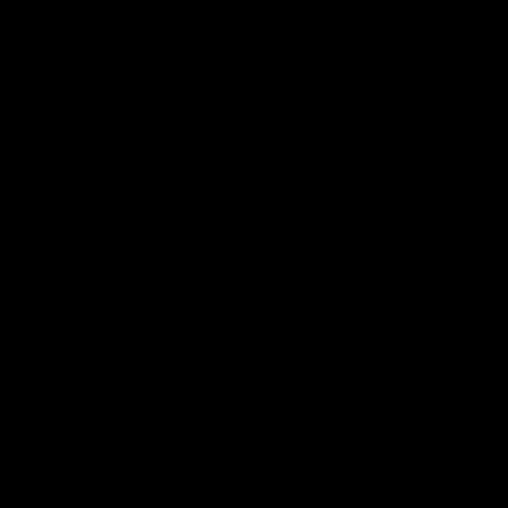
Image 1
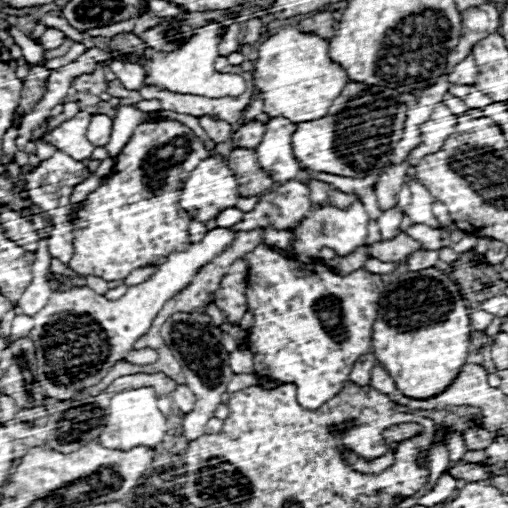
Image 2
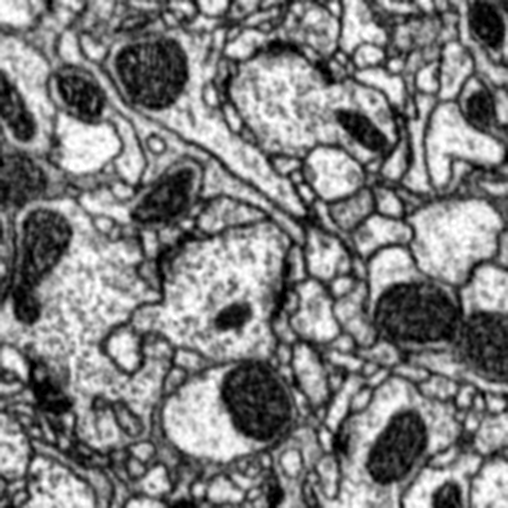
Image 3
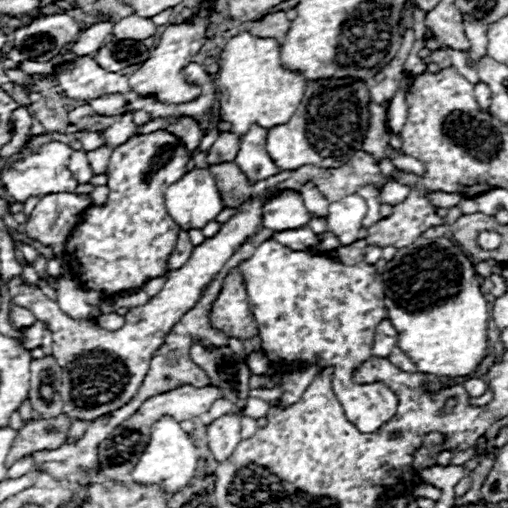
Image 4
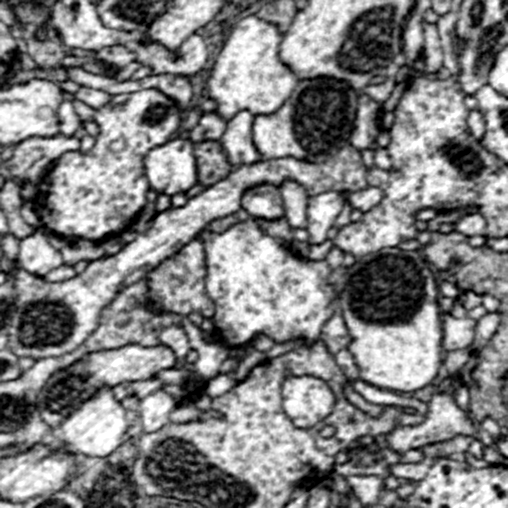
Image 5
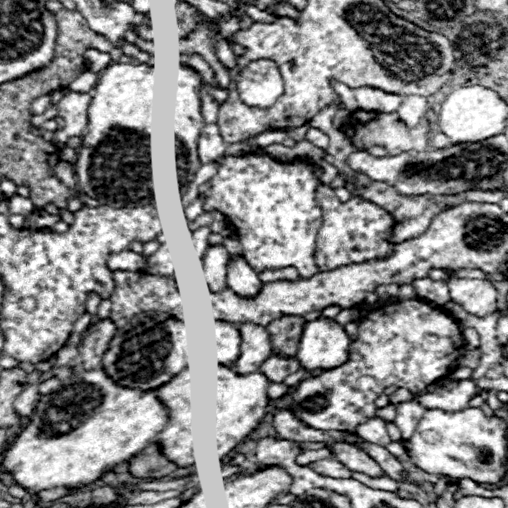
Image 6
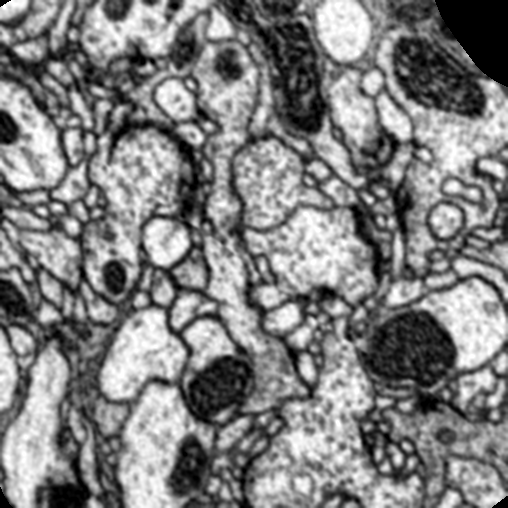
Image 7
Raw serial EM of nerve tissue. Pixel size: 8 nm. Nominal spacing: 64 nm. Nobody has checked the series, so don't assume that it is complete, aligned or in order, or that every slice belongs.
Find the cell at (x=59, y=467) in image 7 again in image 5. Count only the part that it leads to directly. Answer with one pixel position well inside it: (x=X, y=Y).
(x=194, y=8)

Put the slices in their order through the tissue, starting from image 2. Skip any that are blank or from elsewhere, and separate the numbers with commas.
2, 3, 4, 5, 6, 7

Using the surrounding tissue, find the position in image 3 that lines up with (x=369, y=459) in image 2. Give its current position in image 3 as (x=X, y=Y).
(x=98, y=383)

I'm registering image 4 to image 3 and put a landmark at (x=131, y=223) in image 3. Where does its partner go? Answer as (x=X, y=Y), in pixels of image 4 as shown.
(x=246, y=400)

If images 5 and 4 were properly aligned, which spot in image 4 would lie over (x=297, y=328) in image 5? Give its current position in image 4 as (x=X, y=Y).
(x=345, y=336)

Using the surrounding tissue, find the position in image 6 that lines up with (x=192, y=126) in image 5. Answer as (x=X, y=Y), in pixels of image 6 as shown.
(x=289, y=379)

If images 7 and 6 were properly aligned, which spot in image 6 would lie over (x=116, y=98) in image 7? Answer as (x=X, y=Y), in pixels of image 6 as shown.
(x=494, y=347)

